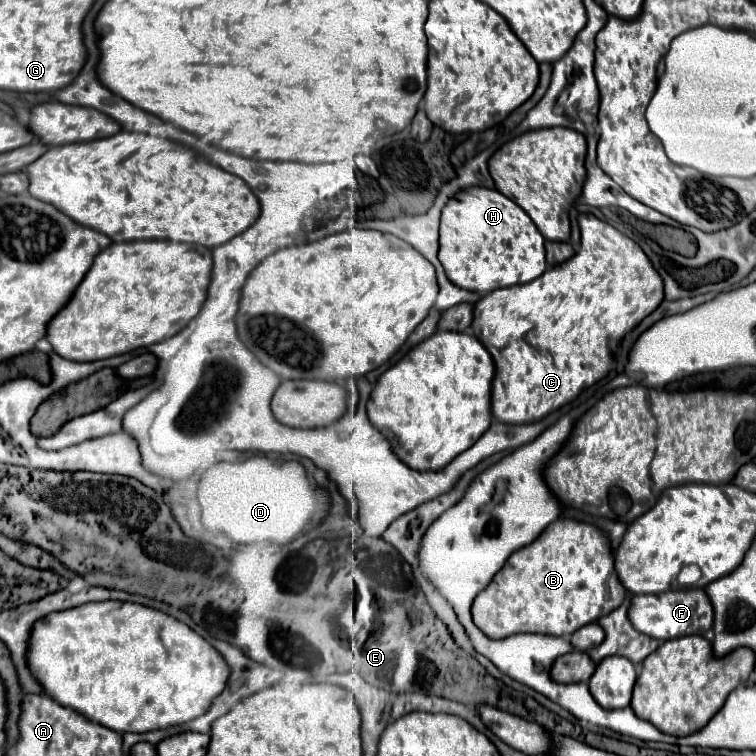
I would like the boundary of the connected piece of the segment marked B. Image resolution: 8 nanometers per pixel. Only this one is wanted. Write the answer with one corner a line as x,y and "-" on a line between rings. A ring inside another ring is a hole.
562,519
550,523
538,539
514,551
492,583
476,595
472,621
490,639
516,633
570,637
586,623
598,621
626,597
614,571
608,537
594,525

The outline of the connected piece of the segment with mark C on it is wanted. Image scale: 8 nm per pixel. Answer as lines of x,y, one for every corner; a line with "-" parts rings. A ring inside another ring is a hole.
584,213
578,217
578,225
580,225
580,235
582,235
582,243
578,253
568,259
568,263
562,263
560,267
552,267
548,271
544,271
538,279
524,283
524,285
512,285
508,289
496,289
484,297
480,297
474,303
474,319
470,325
470,331
476,339
480,339
480,343
486,347
486,351
492,355
494,359
494,379
492,379
492,417
496,417
502,423
530,423
530,421
538,421
542,417
546,417
550,411
570,403
582,389
594,385
596,381
600,381
610,369
612,369
612,351
618,347
618,339
622,339
636,323
640,323
646,315
650,315
662,301
664,297
664,289
662,289
662,279
656,273
656,269
652,267
650,259
644,255
644,251
640,249
640,245
636,245
632,239
628,239
626,235
622,235
618,229
614,229
612,225
608,225
606,221
600,221
596,215
592,213

